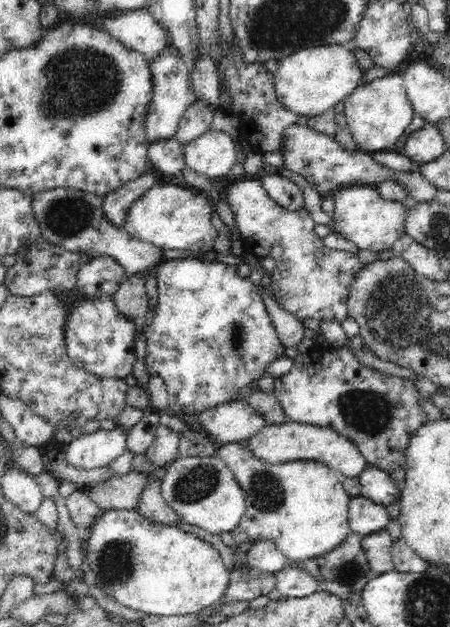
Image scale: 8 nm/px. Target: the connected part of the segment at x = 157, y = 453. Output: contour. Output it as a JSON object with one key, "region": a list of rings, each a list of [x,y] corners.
{"region":[[[165,426],[157,428],[155,439],[144,454],[157,467],[158,474],[180,458],[180,436],[181,434]]]}

